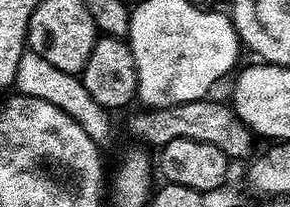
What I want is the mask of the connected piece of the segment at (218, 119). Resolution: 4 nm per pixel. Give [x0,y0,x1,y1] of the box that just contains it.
[126,100,256,158]

